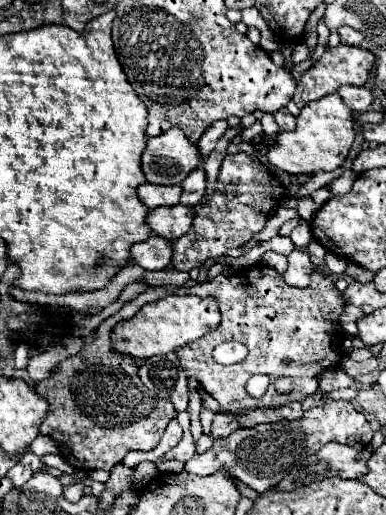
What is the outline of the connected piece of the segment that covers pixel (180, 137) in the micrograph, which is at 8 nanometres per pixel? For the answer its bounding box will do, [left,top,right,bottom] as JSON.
[141,129,199,185]

